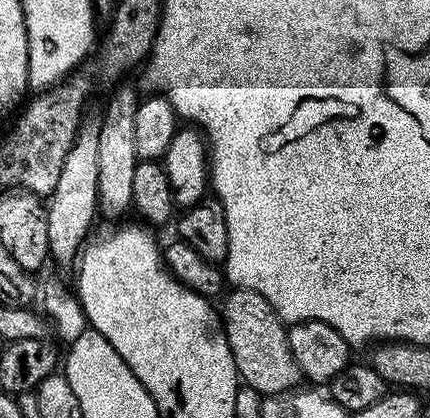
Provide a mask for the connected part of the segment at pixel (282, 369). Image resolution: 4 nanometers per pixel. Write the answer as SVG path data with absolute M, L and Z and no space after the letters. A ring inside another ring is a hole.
M237 287L231 291L224 296L223 326L231 357L235 357L240 382L244 386L246 383L251 390L258 391L258 396L261 397L294 390L300 384L297 382L302 382L303 376L292 357L286 324L259 293L246 287Z

